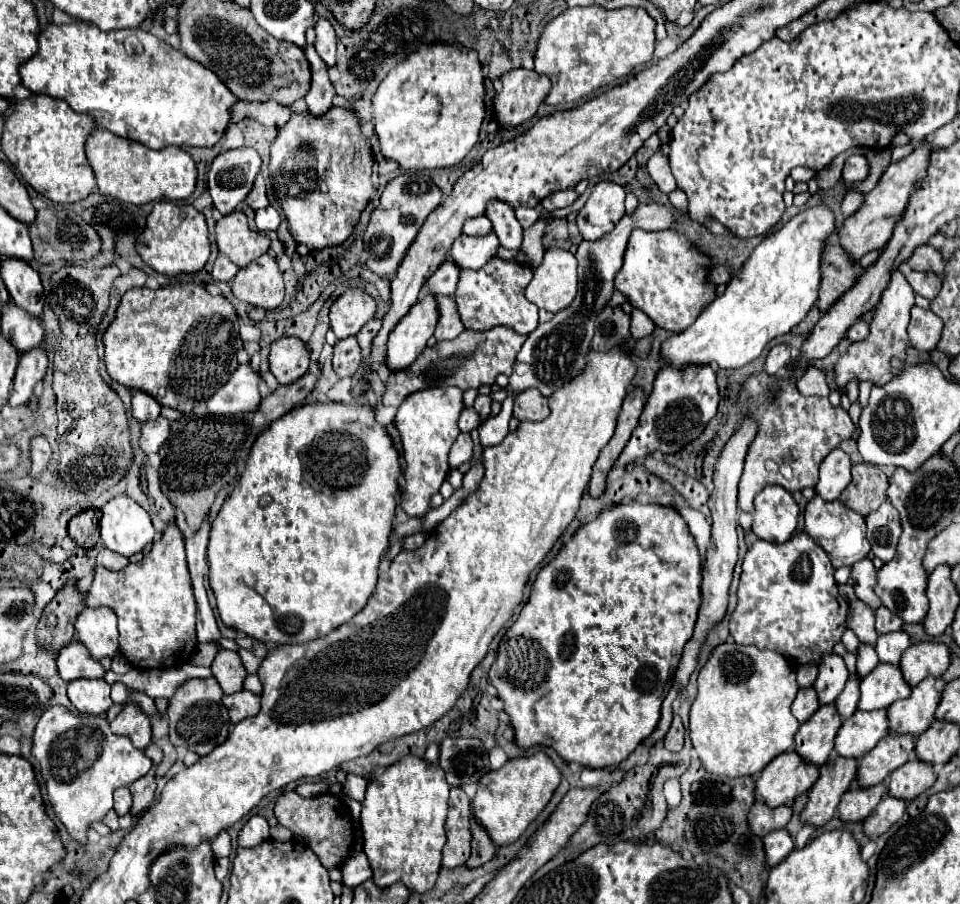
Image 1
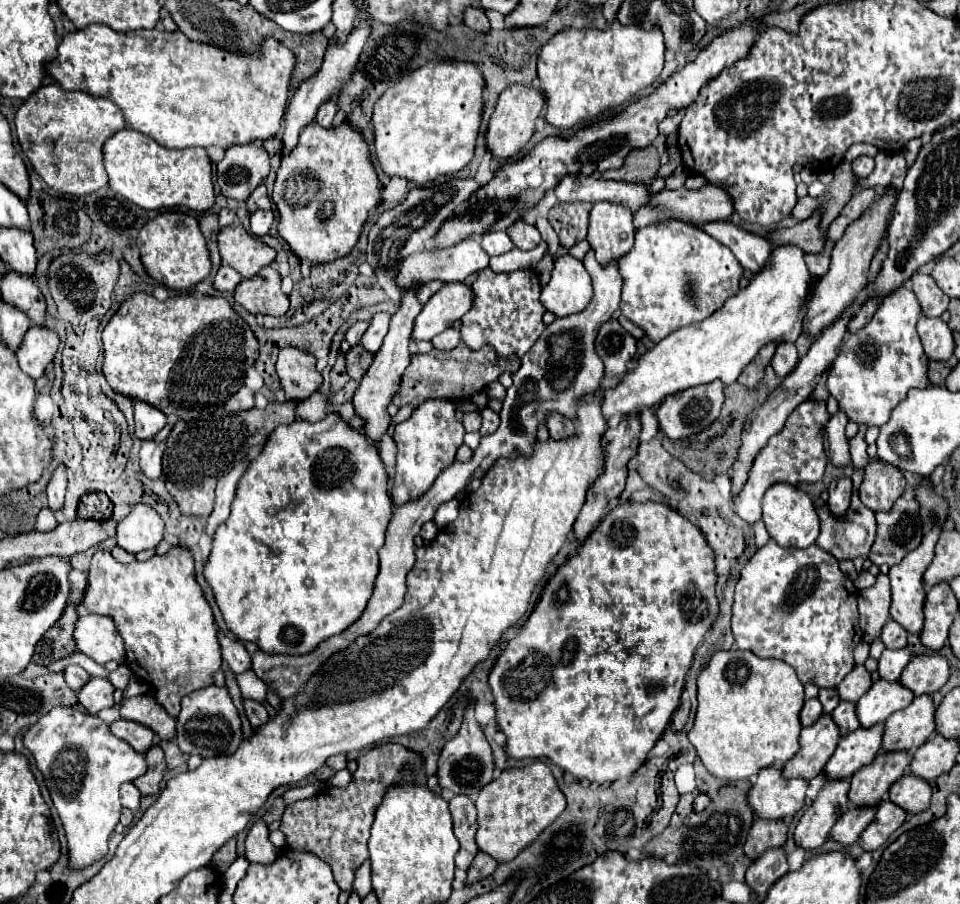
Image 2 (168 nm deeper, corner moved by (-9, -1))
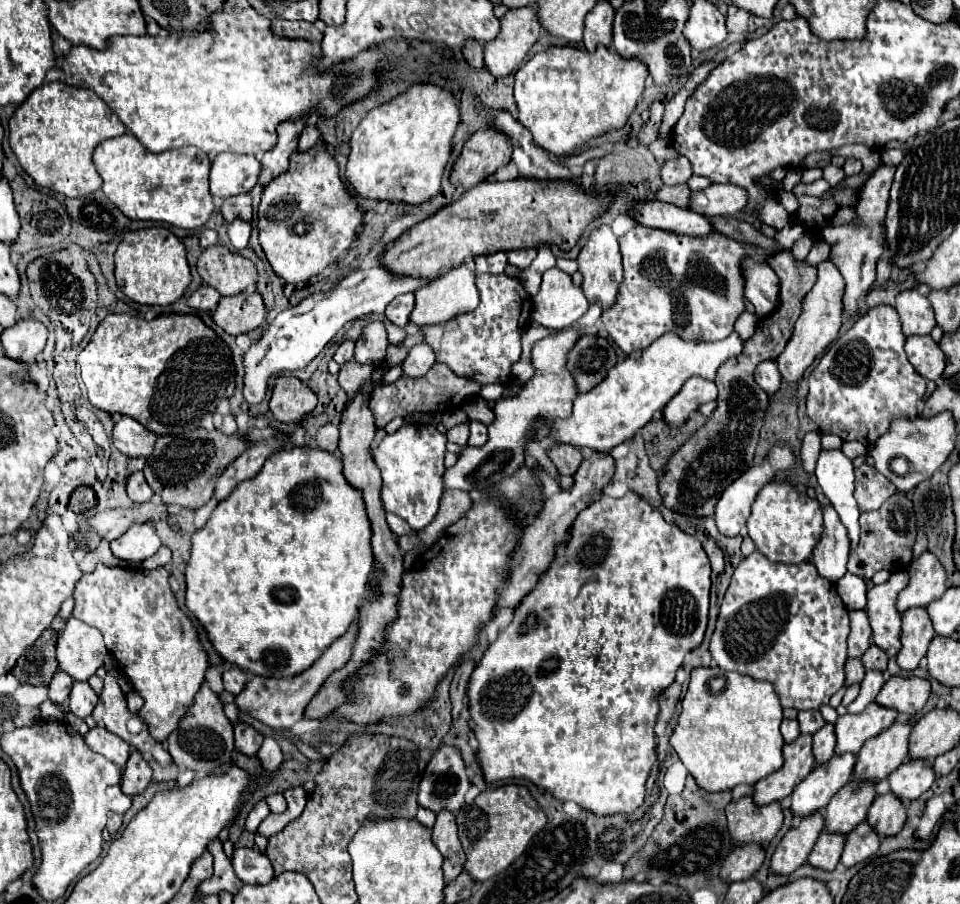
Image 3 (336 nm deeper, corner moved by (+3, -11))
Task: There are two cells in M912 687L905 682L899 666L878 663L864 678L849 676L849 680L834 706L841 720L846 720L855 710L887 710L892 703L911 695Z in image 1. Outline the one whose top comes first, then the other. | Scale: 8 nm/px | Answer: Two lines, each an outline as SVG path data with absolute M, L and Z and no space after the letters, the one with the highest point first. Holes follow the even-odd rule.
M878 663L864 678L860 678L860 697L857 708L860 711L887 710L892 703L911 695L912 687L905 682L899 666Z
M849 676L849 680L837 699L835 699L834 706L837 709L837 714L841 720L846 720L858 710L857 703L860 697L860 676Z

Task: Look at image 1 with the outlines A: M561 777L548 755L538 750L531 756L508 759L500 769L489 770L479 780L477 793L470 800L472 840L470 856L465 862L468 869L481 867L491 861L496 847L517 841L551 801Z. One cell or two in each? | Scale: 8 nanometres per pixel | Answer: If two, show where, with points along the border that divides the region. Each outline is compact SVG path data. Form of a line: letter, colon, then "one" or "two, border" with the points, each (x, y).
A: two, border (472, 819), (481, 826), (486, 832), (487, 837), (496, 846)

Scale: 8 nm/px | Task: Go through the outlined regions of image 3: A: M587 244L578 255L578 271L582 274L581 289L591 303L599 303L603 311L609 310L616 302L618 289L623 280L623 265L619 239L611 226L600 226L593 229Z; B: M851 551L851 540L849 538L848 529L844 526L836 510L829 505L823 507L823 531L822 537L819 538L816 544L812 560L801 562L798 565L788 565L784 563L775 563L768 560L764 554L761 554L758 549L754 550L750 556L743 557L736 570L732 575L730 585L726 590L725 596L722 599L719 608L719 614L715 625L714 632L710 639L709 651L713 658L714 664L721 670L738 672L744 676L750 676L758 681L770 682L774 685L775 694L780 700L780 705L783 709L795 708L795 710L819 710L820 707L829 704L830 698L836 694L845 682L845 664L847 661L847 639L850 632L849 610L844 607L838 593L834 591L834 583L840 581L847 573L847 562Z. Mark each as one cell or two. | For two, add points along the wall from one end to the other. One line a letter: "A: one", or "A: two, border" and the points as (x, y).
A: one
B: two, border (812, 560), (817, 573), (833, 584)

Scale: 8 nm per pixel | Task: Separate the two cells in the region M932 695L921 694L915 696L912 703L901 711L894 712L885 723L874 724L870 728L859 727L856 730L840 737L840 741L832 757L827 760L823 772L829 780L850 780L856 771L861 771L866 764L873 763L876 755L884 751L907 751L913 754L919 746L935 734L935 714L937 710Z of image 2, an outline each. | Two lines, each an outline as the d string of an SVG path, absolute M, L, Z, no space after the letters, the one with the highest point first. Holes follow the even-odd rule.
M930 694L915 696L910 705L886 719L881 750L913 754L935 734L937 706L932 697Z
M885 723L874 724L870 728L859 727L840 737L832 757L827 760L823 772L829 780L850 780L856 771L873 763L882 749Z

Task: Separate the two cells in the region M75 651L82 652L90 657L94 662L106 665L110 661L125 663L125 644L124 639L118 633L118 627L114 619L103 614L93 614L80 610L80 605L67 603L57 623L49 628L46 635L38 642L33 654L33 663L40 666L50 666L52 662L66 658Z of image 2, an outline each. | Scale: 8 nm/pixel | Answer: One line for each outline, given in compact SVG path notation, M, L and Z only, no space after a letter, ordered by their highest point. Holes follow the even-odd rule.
M67 603L57 623L54 623L38 642L33 654L33 663L48 667L52 662L57 662L77 651L74 630L79 613L80 605Z
M80 610L75 624L74 641L77 651L94 662L106 665L110 661L125 663L124 639L118 633L114 619L103 614Z

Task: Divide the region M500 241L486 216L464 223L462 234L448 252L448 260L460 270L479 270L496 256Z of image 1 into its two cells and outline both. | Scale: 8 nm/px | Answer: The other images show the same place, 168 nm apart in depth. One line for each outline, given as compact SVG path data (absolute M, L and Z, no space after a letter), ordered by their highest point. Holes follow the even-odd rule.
M486 216L471 218L464 223L462 234L467 236L485 237L494 232L491 221Z
M494 232L485 237L461 234L448 252L448 260L460 270L479 270L496 256L500 241Z

